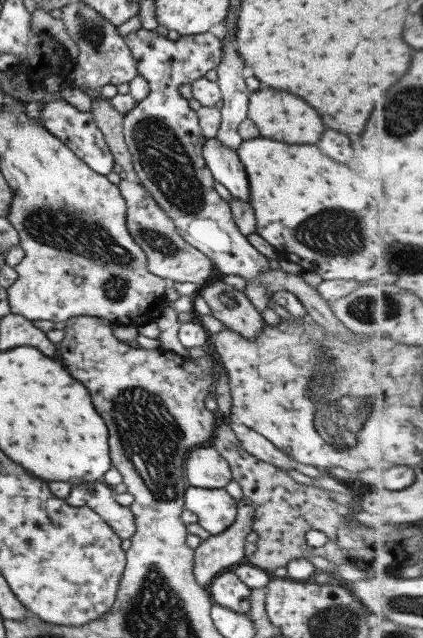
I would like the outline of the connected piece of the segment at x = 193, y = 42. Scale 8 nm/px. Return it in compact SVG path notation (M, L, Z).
M139 28L122 38L124 43L127 45L131 56L135 59L137 75L143 77L148 84L149 93L147 97L143 98L143 101L137 103L127 114L123 115L121 126L122 135L129 151L132 160L132 170L136 173L138 182L146 189L146 191L151 195L151 198L161 207L161 210L172 220L177 234L183 241L190 244L193 248L197 249L201 254L207 256L212 262L212 266L217 268L217 270L222 275L237 274L241 276L245 282L250 281L254 276L261 274L262 272L268 271L267 259L263 256L251 243L246 240L246 237L237 230L237 226L232 219L232 214L230 211L230 206L225 200L222 200L215 189L213 189L213 178L211 176L210 170L206 167L205 161L202 157L202 144L204 143L204 136L201 134L200 126L198 125L198 118L196 112L191 110L187 104L187 100L182 98L179 94L179 87L181 84L191 84L195 82L195 79L203 77L205 72L209 72L211 69L215 69L220 62L221 58L221 43L220 40L212 36L208 32L203 34L195 35L180 35L176 40L167 39L165 36L159 36L157 32L151 30L144 30Z

